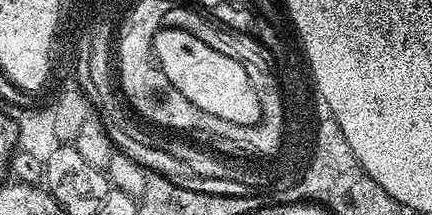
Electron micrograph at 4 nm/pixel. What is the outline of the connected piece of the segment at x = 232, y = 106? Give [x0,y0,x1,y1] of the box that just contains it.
[153,27,260,125]

